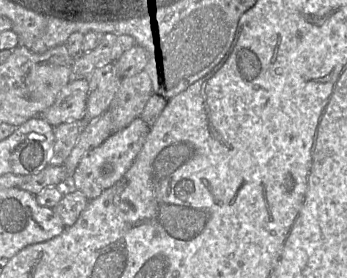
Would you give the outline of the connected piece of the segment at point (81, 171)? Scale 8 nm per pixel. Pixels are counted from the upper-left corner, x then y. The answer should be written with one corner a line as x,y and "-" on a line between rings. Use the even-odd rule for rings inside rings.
137,117
125,128
112,132
100,146
82,157
73,174
69,176
72,190
83,193
88,201
91,201
116,184
134,162
147,138
149,129
144,121

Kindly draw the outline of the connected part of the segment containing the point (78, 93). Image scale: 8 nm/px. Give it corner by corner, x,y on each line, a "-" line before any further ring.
73,78
59,93
54,103
40,117
53,128
66,122
85,120
89,91
87,78

